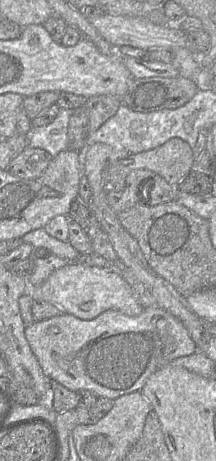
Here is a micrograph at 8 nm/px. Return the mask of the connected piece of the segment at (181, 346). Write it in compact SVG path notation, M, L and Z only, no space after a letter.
M160 307L144 308L142 313L130 317L119 311L107 310L92 320L82 320L63 312L44 321L35 321L25 327L25 337L36 356L43 373L67 389L87 390L97 397L111 400L132 392L141 391L148 378L173 360L193 355L197 345L183 323Z

